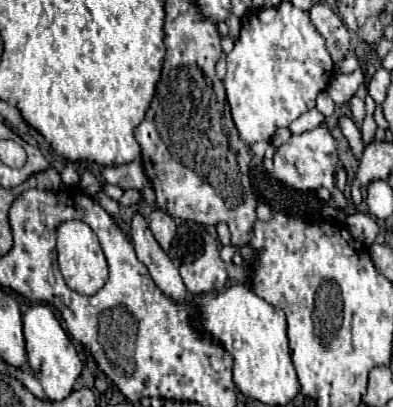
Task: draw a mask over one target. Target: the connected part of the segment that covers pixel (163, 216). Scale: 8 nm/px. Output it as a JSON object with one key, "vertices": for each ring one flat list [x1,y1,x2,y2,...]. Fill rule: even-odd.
{"vertices":[[152,211,152,215,150,215,148,221,150,221,150,229,152,229,156,241,160,243,160,247,164,251,168,251,174,235,176,235,174,219,168,213,164,213,164,211]]}

